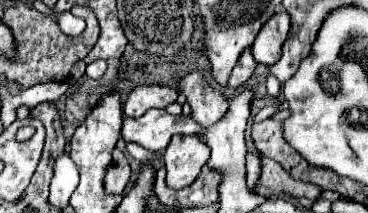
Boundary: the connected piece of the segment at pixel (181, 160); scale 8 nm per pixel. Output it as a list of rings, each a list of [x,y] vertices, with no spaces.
[[[173,136],[165,150],[167,186],[181,190],[195,182],[209,160],[209,146],[199,136]]]

